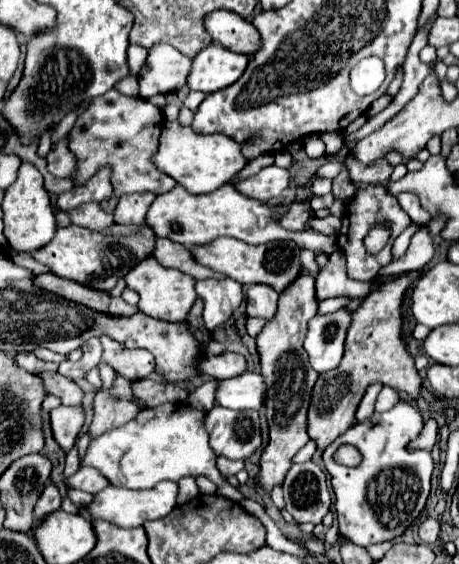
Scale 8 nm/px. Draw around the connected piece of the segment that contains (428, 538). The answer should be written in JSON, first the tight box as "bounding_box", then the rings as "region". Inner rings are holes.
{"bounding_box":[418,520,440,544],"region":[[[424,520],[418,528],[420,540],[426,544],[432,544],[439,540],[440,524],[436,520]]]}

